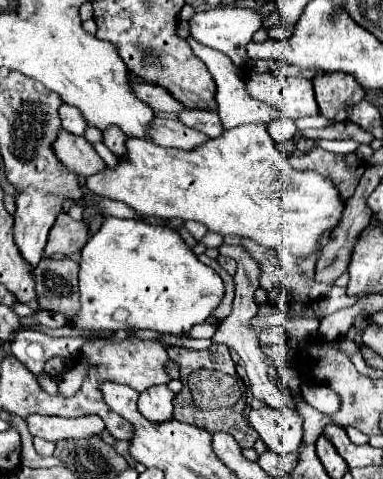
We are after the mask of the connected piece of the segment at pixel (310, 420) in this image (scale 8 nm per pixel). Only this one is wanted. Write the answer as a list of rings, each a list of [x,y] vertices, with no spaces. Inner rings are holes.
[[[292,390],[292,394],[294,394],[296,412],[302,414],[302,418],[304,418],[304,436],[306,436],[304,442],[306,442],[306,444],[314,444],[314,442],[318,440],[318,436],[322,434],[322,428],[328,424],[328,418],[326,418],[322,412],[318,412],[316,408],[312,408],[312,406],[302,398],[300,392],[294,392],[294,390]]]

